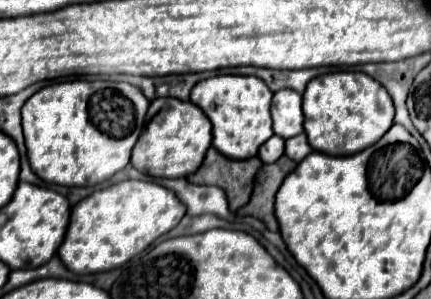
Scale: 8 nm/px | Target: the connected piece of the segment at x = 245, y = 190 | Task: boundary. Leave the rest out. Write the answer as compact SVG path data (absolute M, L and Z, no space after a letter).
M209 149L203 165L195 175L189 175L187 179L195 185L217 185L223 191L227 191L229 209L235 213L243 205L249 203L251 191L253 191L253 179L255 173L261 167L259 157L235 161L221 155L217 149Z

